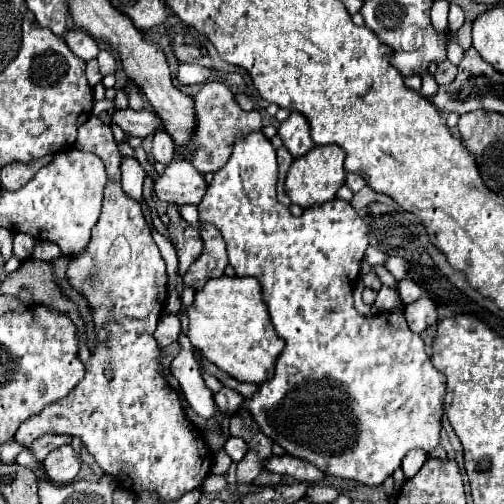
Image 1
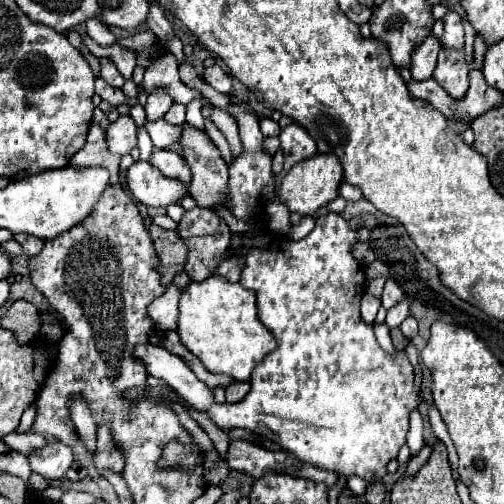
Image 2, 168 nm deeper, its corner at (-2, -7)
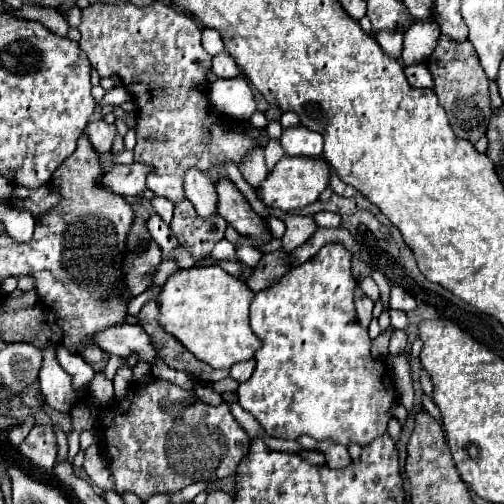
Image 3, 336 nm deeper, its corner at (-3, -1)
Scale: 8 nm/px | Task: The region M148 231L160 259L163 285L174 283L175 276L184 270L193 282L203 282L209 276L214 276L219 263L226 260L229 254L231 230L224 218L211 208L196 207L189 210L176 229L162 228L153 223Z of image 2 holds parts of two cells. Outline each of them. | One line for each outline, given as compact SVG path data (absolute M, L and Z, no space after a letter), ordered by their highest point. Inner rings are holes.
M196 207L189 210L178 222L177 233L187 244L188 258L185 272L193 282L203 282L209 276L214 276L215 269L220 262L226 260L230 249L231 230L224 218L220 217L214 209Z
M152 224L148 228L159 256L159 267L162 273L162 284L174 283L175 276L185 270L188 258L187 244L176 229L166 229Z

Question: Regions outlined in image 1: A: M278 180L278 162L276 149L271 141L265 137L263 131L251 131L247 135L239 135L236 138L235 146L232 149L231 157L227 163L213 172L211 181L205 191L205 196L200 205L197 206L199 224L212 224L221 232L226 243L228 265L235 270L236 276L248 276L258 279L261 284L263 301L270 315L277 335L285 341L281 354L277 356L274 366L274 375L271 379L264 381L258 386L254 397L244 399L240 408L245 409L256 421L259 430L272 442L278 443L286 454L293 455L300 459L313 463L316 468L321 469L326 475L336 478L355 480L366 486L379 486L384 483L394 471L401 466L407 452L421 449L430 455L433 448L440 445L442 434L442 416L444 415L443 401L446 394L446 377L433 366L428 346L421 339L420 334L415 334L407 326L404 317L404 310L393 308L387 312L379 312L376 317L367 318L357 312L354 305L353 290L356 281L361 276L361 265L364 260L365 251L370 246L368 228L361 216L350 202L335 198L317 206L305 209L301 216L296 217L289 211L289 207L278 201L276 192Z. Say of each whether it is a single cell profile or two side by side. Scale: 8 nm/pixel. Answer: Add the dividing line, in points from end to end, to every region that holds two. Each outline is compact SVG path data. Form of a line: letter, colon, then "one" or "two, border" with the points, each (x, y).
A: one

